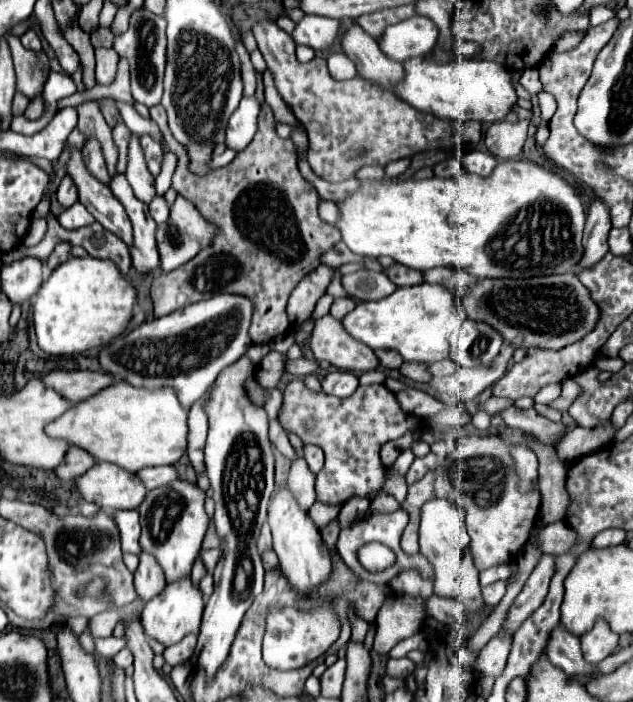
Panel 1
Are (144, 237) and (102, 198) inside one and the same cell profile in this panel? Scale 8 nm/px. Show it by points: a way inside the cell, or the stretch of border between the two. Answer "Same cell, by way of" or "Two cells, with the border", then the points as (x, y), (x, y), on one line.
Two cells, with the border (109, 185), (112, 193), (123, 204), (125, 212), (127, 212), (127, 216), (131, 221), (133, 241), (130, 247)

